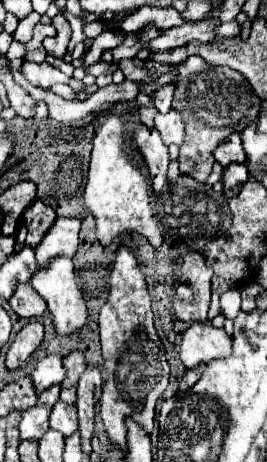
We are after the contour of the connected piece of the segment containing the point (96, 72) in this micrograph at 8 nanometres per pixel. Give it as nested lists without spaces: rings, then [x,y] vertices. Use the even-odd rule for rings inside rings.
[[[99,61],[87,68],[86,73],[90,73],[95,77],[98,77],[104,73],[113,74],[119,67],[117,65],[113,65],[111,63],[105,63],[103,61]]]

